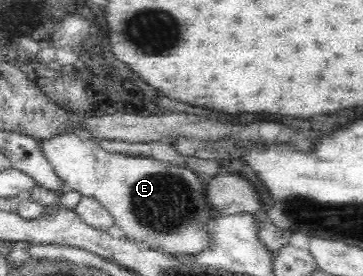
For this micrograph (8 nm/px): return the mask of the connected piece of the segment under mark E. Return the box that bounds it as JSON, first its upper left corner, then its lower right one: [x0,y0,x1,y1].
[40,134,221,260]

